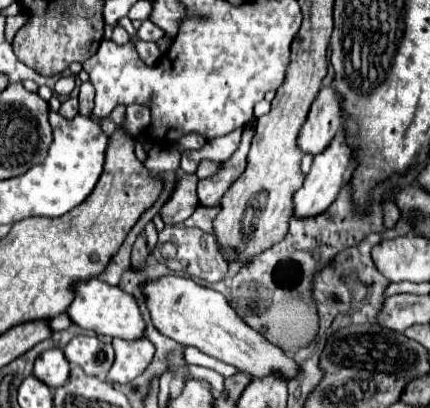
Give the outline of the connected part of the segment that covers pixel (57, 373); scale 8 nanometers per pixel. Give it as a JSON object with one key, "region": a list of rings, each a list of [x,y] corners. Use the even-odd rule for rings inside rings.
{"region":[[[60,349],[44,351],[34,363],[34,375],[50,389],[60,387],[60,383],[66,383],[68,371],[70,363],[64,359],[64,353]]]}

